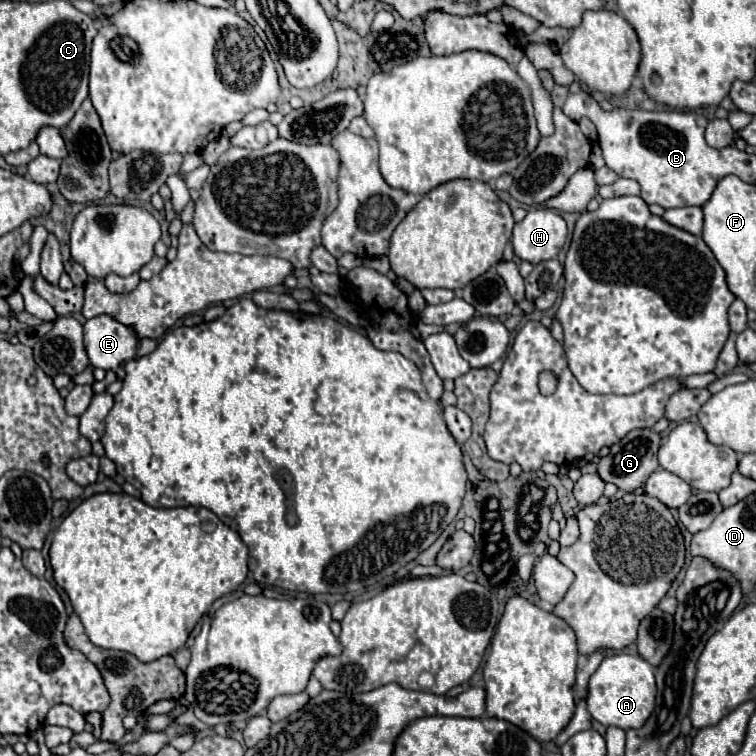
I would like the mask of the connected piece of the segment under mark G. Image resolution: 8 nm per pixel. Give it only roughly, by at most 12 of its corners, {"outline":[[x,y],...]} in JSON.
{"outline":[[633,430],[599,460],[599,476],[633,492],[659,468],[661,434]]}

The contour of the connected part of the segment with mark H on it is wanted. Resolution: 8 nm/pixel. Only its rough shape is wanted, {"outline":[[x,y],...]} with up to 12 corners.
{"outline":[[533,208],[513,228],[521,260],[539,264],[559,254],[565,220]]}

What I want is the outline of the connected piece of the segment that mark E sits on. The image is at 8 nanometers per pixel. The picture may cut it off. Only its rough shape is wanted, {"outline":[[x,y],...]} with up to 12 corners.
{"outline":[[111,316],[85,322],[93,368],[112,370],[137,352],[137,336]]}

